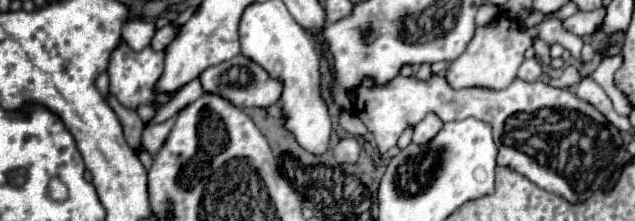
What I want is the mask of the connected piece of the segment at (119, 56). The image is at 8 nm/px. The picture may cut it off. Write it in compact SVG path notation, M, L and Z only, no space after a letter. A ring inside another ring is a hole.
M120 41L120 45L110 53L110 63L108 63L110 93L126 109L138 109L138 105L160 107L174 97L174 93L156 91L156 81L160 79L162 69L164 69L164 51L154 51L152 47L146 47L142 51L132 51L124 41Z

